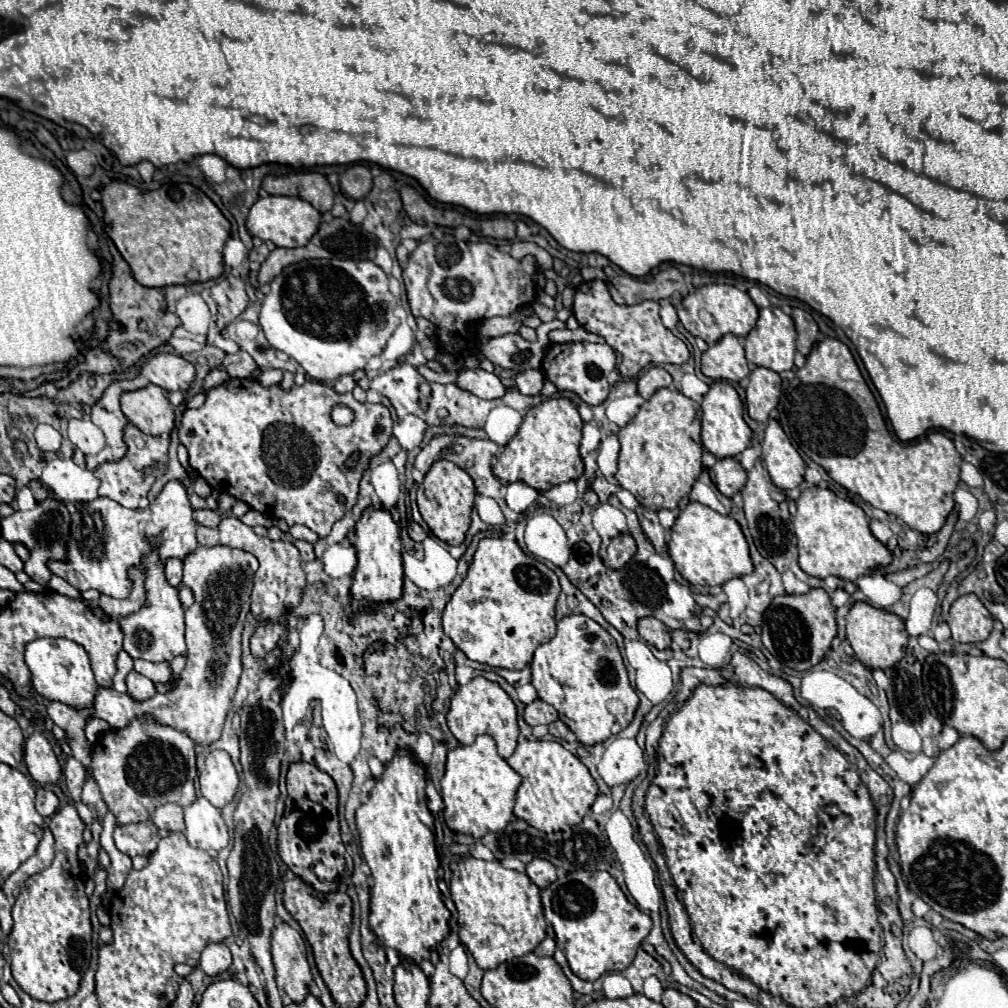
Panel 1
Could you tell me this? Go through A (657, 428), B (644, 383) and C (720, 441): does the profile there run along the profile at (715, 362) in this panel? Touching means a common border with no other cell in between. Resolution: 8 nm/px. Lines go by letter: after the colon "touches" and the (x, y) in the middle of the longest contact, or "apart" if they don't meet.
A: apart
B: apart
C: touches (723, 379)

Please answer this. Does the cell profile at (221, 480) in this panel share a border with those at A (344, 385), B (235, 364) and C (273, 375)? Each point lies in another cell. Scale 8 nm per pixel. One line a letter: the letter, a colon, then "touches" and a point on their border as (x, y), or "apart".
A: touches (339, 392)
B: touches (239, 377)
C: touches (267, 385)

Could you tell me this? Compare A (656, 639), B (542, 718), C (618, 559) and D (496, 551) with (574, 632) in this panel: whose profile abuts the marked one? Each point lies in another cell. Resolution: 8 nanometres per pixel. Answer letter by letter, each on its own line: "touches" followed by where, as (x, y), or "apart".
A: apart
B: touches (551, 706)
C: apart
D: touches (543, 642)

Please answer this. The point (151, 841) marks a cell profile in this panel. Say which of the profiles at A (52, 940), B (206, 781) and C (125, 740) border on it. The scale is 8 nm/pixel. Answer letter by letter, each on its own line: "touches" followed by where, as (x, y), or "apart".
A: apart
B: apart
C: touches (133, 821)

